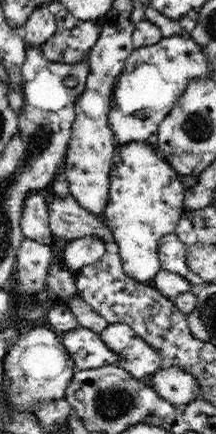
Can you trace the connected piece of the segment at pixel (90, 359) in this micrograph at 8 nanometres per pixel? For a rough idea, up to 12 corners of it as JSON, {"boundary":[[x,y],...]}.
{"boundary":[[99,332],[60,333],[76,370],[117,365],[120,352]]}

